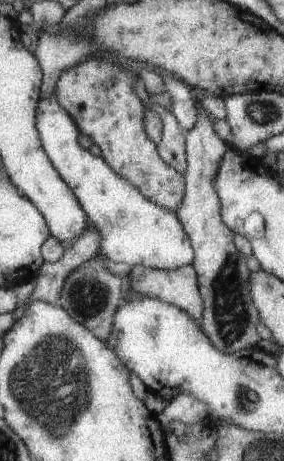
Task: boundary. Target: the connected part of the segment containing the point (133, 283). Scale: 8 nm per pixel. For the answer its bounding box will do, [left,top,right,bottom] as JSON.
[123,265,204,324]

